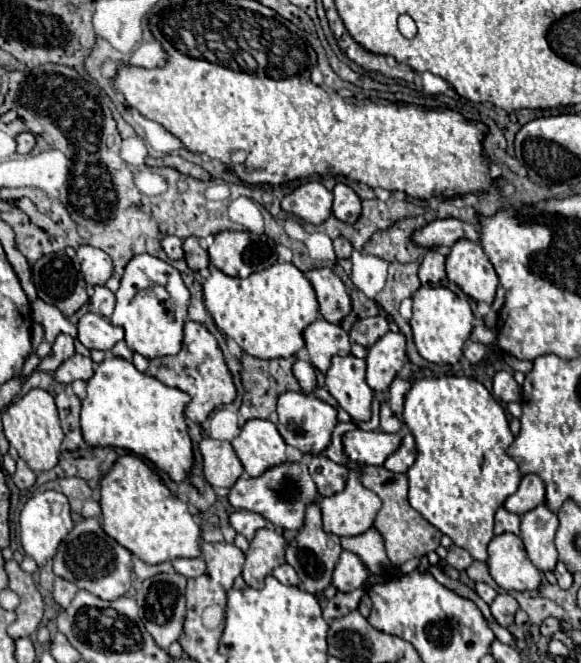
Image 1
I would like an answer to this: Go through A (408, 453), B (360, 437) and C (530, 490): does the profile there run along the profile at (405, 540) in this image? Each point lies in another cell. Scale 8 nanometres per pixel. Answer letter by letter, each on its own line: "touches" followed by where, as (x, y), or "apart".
A: touches (393, 471)
B: touches (371, 465)
C: apart

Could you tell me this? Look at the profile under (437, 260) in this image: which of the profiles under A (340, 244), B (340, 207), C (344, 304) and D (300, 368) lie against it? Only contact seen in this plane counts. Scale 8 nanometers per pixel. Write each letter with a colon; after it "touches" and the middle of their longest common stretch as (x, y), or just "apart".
A: apart
B: apart
C: apart
D: apart

